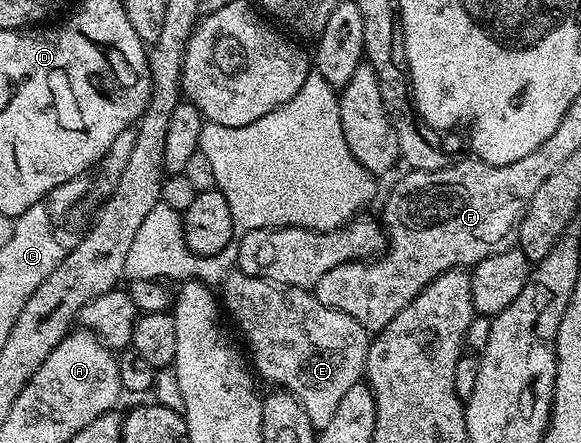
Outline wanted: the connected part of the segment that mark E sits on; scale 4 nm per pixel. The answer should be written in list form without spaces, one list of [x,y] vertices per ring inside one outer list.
[[[233,269],[224,279],[222,290],[223,306],[244,334],[243,346],[246,351],[248,346],[255,374],[273,383],[273,388],[289,391],[306,409],[313,427],[325,427],[338,410],[346,389],[361,382],[369,332],[354,317],[322,305],[311,290],[302,287],[286,287]]]

